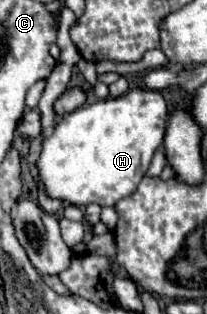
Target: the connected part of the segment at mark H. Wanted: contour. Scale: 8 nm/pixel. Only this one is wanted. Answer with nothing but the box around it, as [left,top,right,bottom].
[37,87,167,207]

